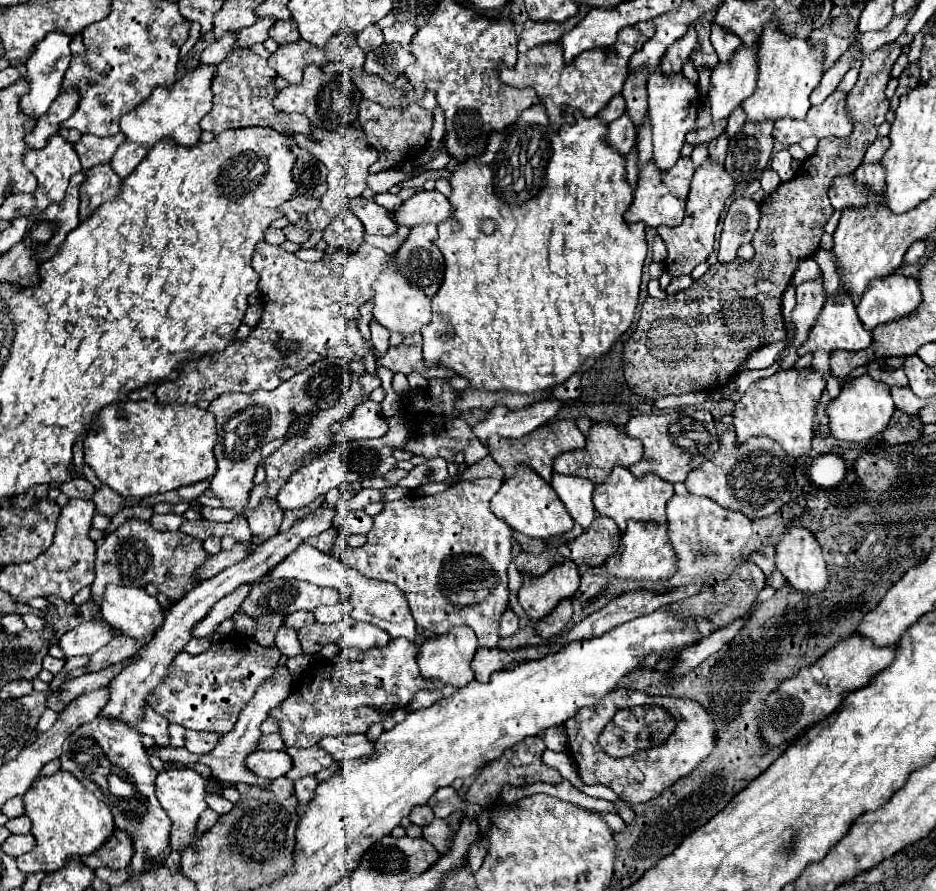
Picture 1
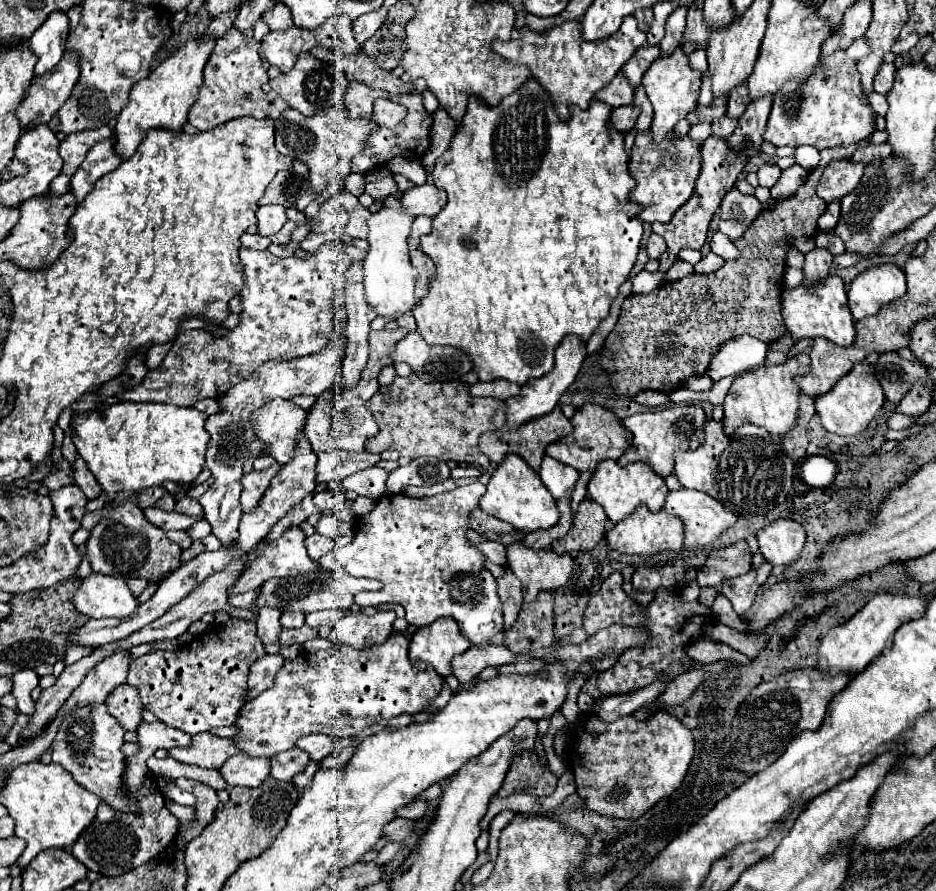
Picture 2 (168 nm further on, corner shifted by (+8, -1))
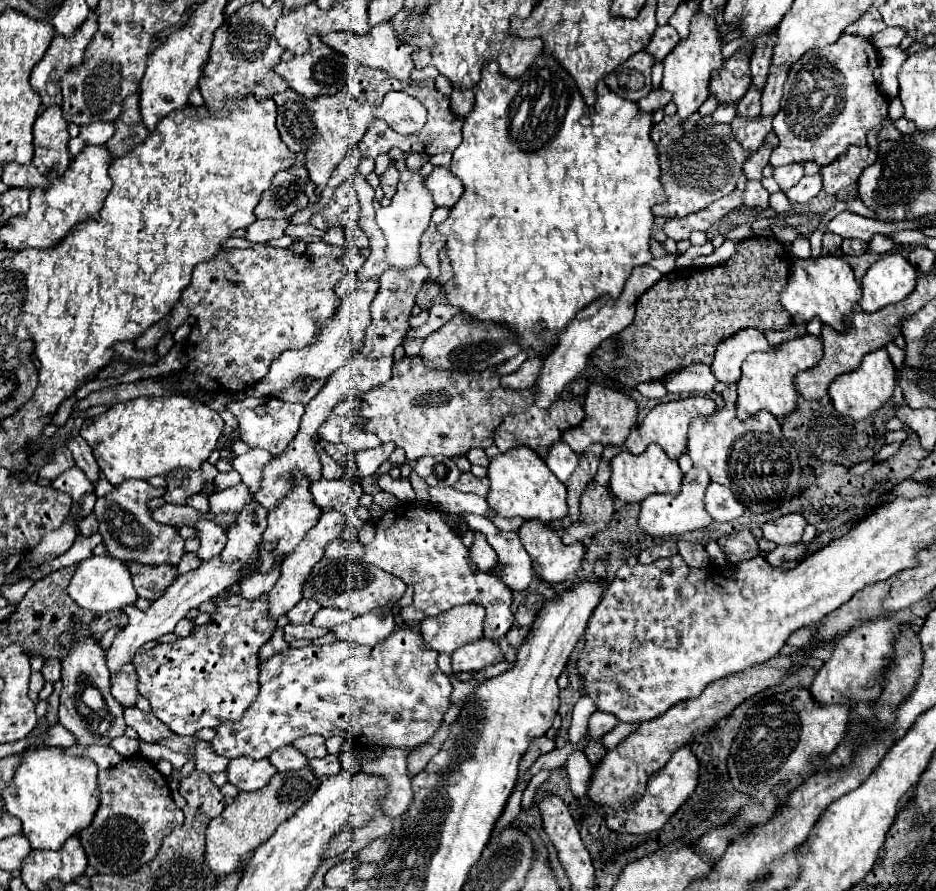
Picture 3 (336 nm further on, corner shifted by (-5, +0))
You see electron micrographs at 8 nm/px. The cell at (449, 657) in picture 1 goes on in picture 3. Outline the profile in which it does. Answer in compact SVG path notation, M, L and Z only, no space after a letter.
M477 603L451 607L443 615L423 619L421 635L427 647L451 655L457 647L483 637L485 611Z

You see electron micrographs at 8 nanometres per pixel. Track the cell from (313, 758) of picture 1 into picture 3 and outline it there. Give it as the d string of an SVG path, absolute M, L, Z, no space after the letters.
M281 747L279 751L273 751L267 759L277 771L293 771L293 769L307 767L307 757L295 747Z

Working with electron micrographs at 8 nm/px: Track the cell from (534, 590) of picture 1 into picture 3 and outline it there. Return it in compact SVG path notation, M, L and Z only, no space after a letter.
M523 523L519 529L521 543L533 561L537 577L549 583L561 583L573 577L581 567L583 543L563 545L561 537L545 523Z

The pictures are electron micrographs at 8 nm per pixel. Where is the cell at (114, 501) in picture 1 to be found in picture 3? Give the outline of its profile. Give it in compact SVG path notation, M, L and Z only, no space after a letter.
M75 435L75 437L71 437L71 439L67 441L67 449L73 453L75 465L77 465L79 469L83 469L85 475L87 475L91 481L97 481L97 477L99 477L99 467L97 467L97 461L95 461L95 457L93 457L91 447L89 447L79 435Z

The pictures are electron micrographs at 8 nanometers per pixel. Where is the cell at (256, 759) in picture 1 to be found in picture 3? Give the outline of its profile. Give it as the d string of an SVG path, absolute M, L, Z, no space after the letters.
M237 757L231 759L227 765L229 783L233 783L241 791L257 791L267 785L267 781L277 773L275 767L267 759L251 759L251 757Z

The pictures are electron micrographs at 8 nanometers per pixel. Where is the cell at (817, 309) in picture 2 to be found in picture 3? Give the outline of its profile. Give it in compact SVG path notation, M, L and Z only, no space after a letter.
M791 255L791 271L787 277L787 287L779 293L783 307L791 313L795 321L809 321L819 317L825 325L845 331L845 319L853 311L853 303L861 299L861 287L855 281L849 263L835 255L821 255L817 259L799 259Z

